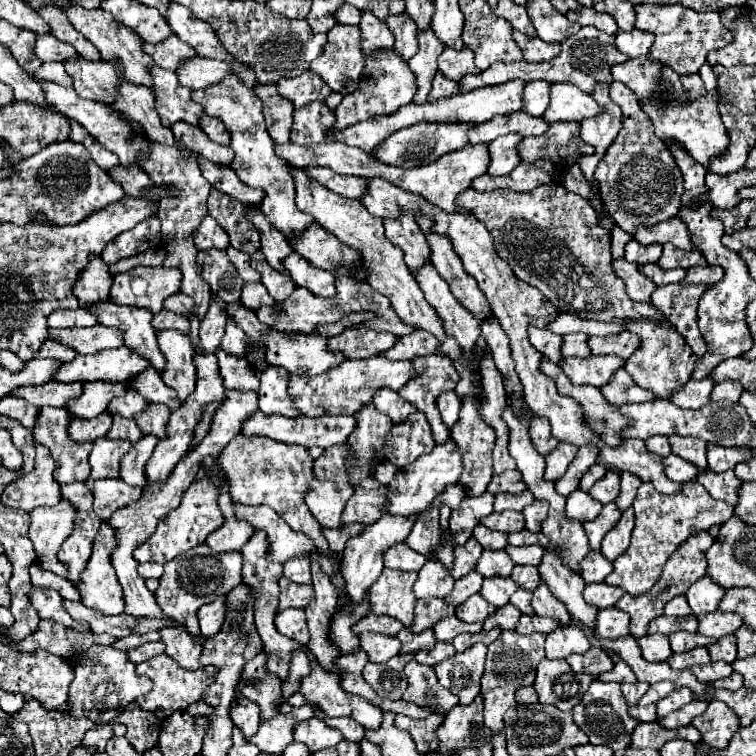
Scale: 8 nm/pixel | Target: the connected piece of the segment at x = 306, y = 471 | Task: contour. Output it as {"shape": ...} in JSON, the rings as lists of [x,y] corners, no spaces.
{"shape":[[[240,433],[220,451],[218,465],[230,483],[230,495],[244,505],[270,505],[294,531],[302,531],[314,539],[318,551],[332,553],[322,533],[320,523],[306,507],[304,497],[312,475],[314,459],[302,445],[280,445],[268,437],[240,437]]]}

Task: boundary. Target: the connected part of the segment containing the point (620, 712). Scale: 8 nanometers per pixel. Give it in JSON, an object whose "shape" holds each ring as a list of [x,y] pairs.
{"shape":[[[600,679],[592,681],[588,693],[584,693],[580,703],[572,709],[572,713],[574,713],[574,721],[590,737],[592,745],[608,745],[614,751],[628,747],[628,737],[630,737],[632,729],[638,725],[638,721],[628,715],[628,705],[622,697],[620,685],[618,683],[602,683]]]}

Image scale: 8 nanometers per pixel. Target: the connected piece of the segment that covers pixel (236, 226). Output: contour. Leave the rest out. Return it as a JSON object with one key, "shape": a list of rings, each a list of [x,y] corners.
{"shape":[[[216,189],[208,197],[208,215],[212,215],[230,235],[230,245],[244,253],[254,253],[260,247],[260,231],[248,221],[250,205],[236,201]]]}

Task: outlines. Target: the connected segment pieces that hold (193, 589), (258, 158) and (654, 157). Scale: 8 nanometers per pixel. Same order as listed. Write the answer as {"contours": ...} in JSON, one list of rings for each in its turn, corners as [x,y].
{"contours":[[[[198,545],[188,553],[168,561],[164,565],[164,575],[160,577],[160,587],[156,589],[156,603],[162,607],[168,619],[174,619],[184,625],[184,629],[192,635],[200,635],[196,611],[204,603],[212,603],[216,597],[226,595],[230,589],[242,583],[242,557],[240,553],[216,553],[208,545]]],[[[226,77],[220,85],[214,87],[206,87],[200,91],[192,91],[192,99],[196,103],[202,105],[204,113],[210,117],[220,119],[226,129],[230,131],[230,147],[234,149],[234,161],[232,161],[232,169],[236,171],[236,175],[252,187],[264,189],[266,197],[260,203],[260,211],[268,217],[268,221],[284,233],[284,237],[292,237],[294,233],[300,233],[300,229],[308,229],[312,221],[312,217],[308,217],[306,213],[300,213],[300,209],[296,209],[296,189],[294,189],[294,181],[292,181],[292,173],[288,173],[288,163],[282,161],[280,157],[276,157],[274,153],[274,141],[272,137],[268,137],[266,125],[264,125],[264,115],[262,115],[262,105],[260,99],[256,97],[256,93],[252,89],[248,89],[248,85],[244,85],[238,77]]],[[[620,81],[610,85],[610,97],[624,113],[622,129],[616,141],[608,147],[608,153],[596,167],[594,175],[608,215],[628,235],[634,235],[638,227],[652,227],[678,215],[682,177],[672,153],[666,147],[666,141],[654,135],[652,121],[648,121],[648,115],[642,111],[638,97],[626,85],[620,85]]]]}

